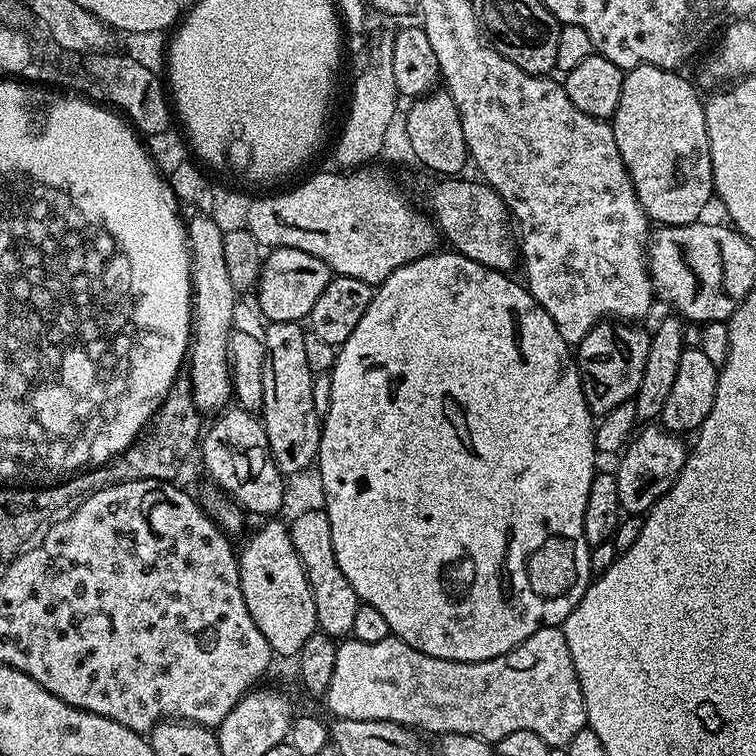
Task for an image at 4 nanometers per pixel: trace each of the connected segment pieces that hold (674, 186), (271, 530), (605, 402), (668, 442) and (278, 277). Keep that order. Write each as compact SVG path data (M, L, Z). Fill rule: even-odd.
M649 64L631 69L625 75L616 113L610 117L614 142L618 142L618 154L622 154L622 162L638 194L638 202L649 221L660 226L695 224L703 217L700 215L703 214L704 207L714 200L710 142L704 117L705 101L702 96L700 100L695 86L680 75L684 74Z
M268 518L261 524L264 525L253 534L248 549L244 553L241 551L238 556L242 598L246 598L246 610L250 610L250 618L254 618L254 626L262 630L262 638L270 642L273 653L277 657L295 657L306 645L306 640L318 632L314 598L304 573L304 567L298 558L298 550L294 550L294 542L288 533L289 525L285 521L283 524L280 518Z
M605 319L589 330L580 344L575 345L574 355L576 365L580 367L582 394L593 417L610 414L614 406L622 406L622 402L632 400L640 387L651 344L649 329L640 327L644 326Z
M652 422L641 427L639 431L629 440L627 448L619 457L620 465L614 468L614 475L618 482L618 502L621 509L628 514L647 514L657 502L665 496L674 486L674 482L680 477L680 472L684 468L684 463L688 461L690 451L689 445L683 444L681 437L674 432L667 432L659 423Z
M274 248L263 257L260 279L255 284L254 296L258 311L268 322L300 322L312 313L318 294L326 290L334 273L314 254L293 248Z

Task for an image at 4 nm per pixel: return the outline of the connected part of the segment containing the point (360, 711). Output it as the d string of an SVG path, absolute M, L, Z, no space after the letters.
M559 627L539 628L517 648L510 649L498 658L478 662L434 658L414 650L414 646L397 640L393 635L382 642L344 638L336 648L338 686L340 684L339 715L350 720L389 720L421 733L453 732L489 742L506 738L506 734L514 734L514 730L534 730L538 738L553 748L567 746L570 738L574 738L574 734L578 734L578 730L585 728L588 723L582 686L570 658L570 646L566 646L566 638Z

